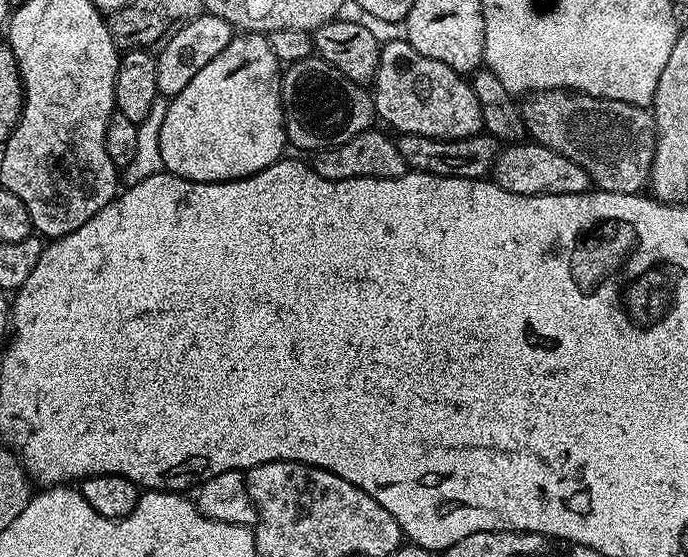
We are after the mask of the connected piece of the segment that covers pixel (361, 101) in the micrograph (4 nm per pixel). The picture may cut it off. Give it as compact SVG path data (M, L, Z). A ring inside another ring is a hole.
M315 54L283 69L280 102L284 105L284 135L287 143L291 147L293 144L301 148L307 154L350 142L350 138L373 127L374 109L369 89L346 78L346 74Z

